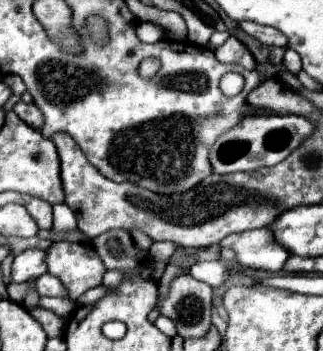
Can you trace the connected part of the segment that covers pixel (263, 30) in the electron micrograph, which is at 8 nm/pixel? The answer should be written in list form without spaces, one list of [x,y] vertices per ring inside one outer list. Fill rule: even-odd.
[[[248,21],[246,23],[240,23],[240,27],[248,35],[256,37],[264,45],[280,45],[280,47],[286,47],[288,45],[288,37],[282,31],[274,29],[274,27],[266,27],[266,25],[258,25],[258,23],[248,23]]]

